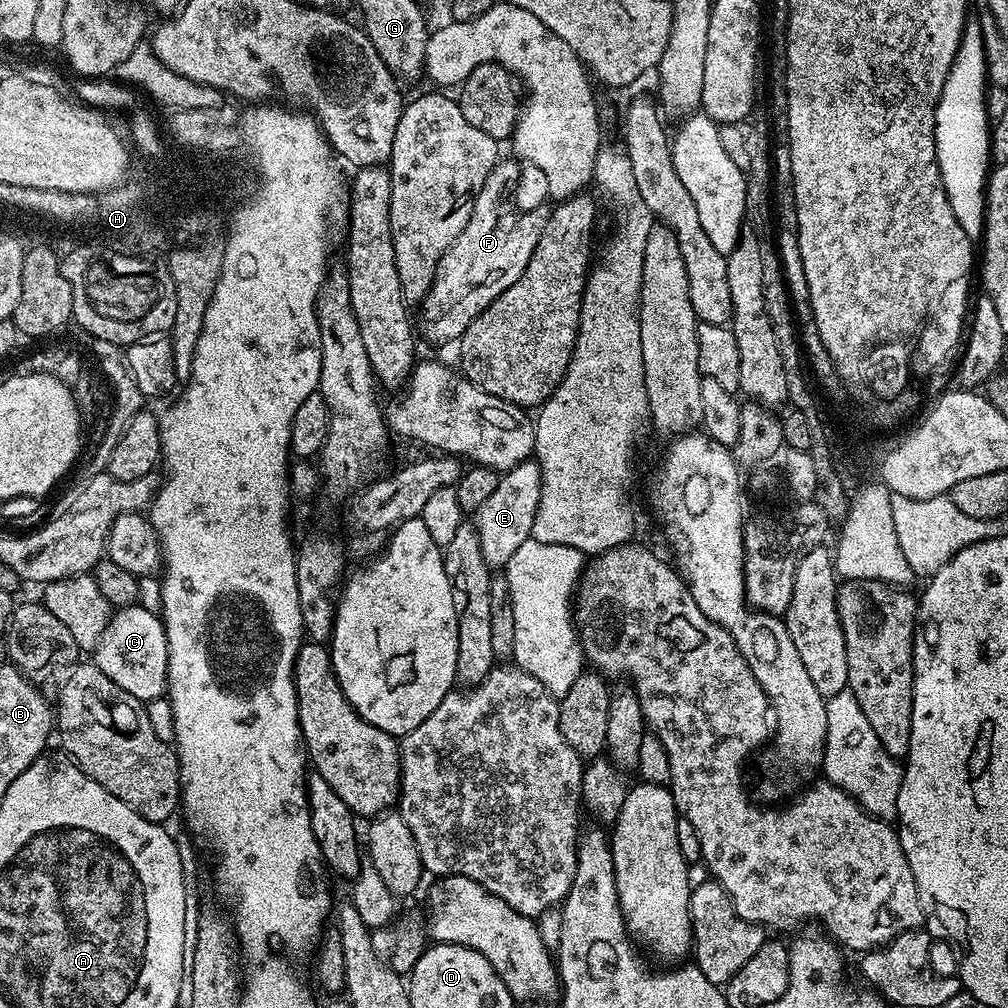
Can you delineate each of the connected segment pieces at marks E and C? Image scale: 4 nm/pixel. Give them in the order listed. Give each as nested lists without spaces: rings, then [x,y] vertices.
[[[535,459],[522,461],[516,468],[503,473],[498,490],[474,514],[476,533],[482,542],[482,558],[486,558],[489,569],[503,569],[514,558],[514,550],[522,546],[533,535],[537,527],[534,516],[538,514],[538,502],[542,498],[542,474]]]
[[[132,603],[127,607],[117,607],[113,611],[102,638],[95,646],[94,662],[100,675],[114,682],[114,686],[126,690],[126,694],[130,694],[133,700],[147,702],[161,699],[168,687],[168,643],[163,619],[155,611],[152,613],[150,609],[140,607],[139,603]]]

